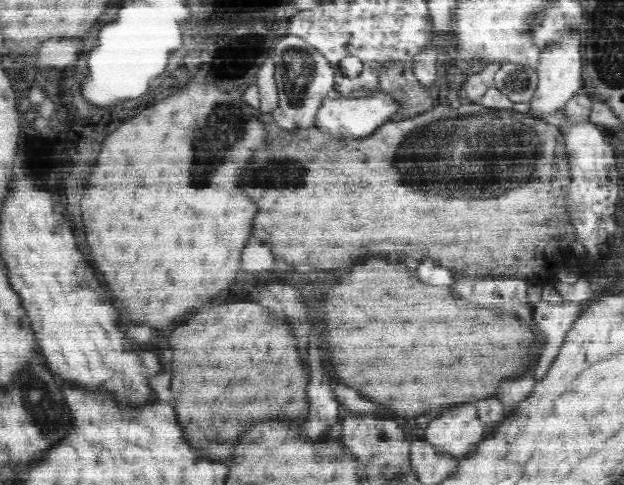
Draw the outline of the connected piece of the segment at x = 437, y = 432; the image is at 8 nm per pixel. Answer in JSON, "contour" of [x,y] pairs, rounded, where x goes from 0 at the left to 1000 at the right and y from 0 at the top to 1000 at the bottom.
{"contour":[[[742,835],[679,876],[678,911],[694,930],[739,944],[761,922],[782,887],[761,852],[761,835]]]}

